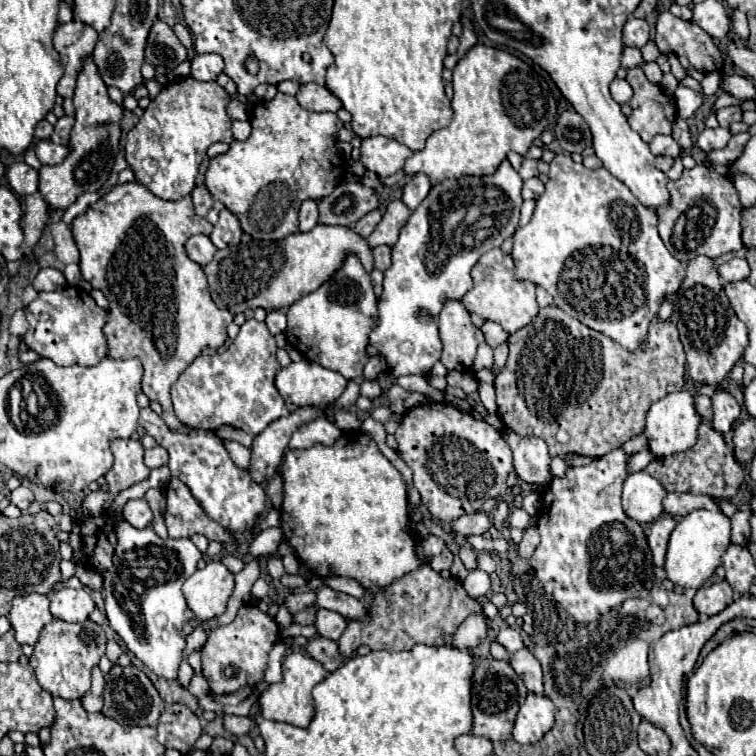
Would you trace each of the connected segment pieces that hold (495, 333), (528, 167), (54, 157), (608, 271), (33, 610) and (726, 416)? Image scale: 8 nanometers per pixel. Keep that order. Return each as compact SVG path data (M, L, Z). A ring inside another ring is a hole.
M485 322L483 328L481 328L483 336L485 336L485 342L491 346L491 348L497 348L499 344L505 344L509 334L497 324L497 322Z
M525 158L523 164L521 164L521 168L519 168L519 174L521 174L523 180L537 176L537 160L529 160L529 158Z
M41 140L35 146L37 158L41 160L41 164L61 164L67 154L71 152L71 146L63 146L63 144L53 144L51 140Z
M555 154L549 182L545 184L545 192L537 198L531 222L515 232L513 260L517 266L515 276L519 276L519 280L531 280L543 286L553 296L557 308L565 310L591 330L613 338L629 352L641 348L661 304L679 290L685 278L683 264L671 256L659 238L657 214L643 208L631 190L605 168L587 170L583 164L573 162L569 154Z
M25 594L13 600L9 612L11 626L15 630L15 638L19 644L35 644L39 640L39 632L45 624L53 622L49 612L49 598L45 594Z
M717 392L713 396L713 422L711 426L717 432L729 432L733 428L733 422L739 418L741 414L741 406L737 404L737 400L727 392Z

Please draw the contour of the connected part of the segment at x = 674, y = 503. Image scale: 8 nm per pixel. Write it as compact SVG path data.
M669 492L663 500L665 512L671 516L687 516L693 510L699 508L707 508L707 510L715 510L721 512L719 504L705 494L681 494L681 492Z

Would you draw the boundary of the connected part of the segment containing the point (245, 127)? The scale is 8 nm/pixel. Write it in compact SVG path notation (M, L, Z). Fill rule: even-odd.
M233 121L231 127L233 137L237 141L245 141L251 134L250 121Z

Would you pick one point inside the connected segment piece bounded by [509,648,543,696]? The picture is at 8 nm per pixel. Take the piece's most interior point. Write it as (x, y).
(524, 663)

